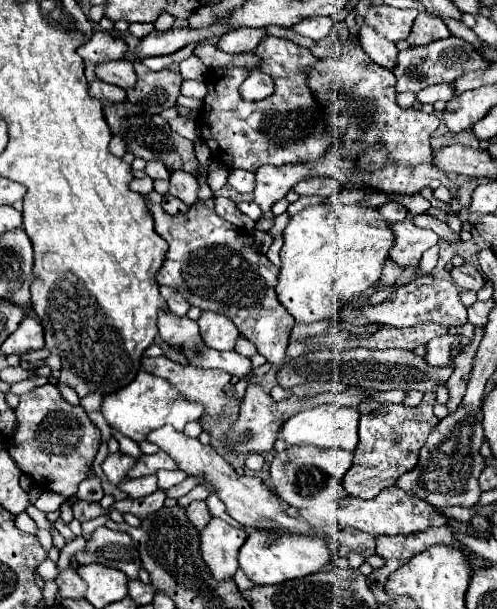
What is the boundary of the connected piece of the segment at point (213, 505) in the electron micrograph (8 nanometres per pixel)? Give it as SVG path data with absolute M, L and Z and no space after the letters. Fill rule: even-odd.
M209 495L205 502L207 503L209 512L212 516L225 520L237 529L246 530L246 528L242 527L237 521L227 514L225 505L217 495Z

